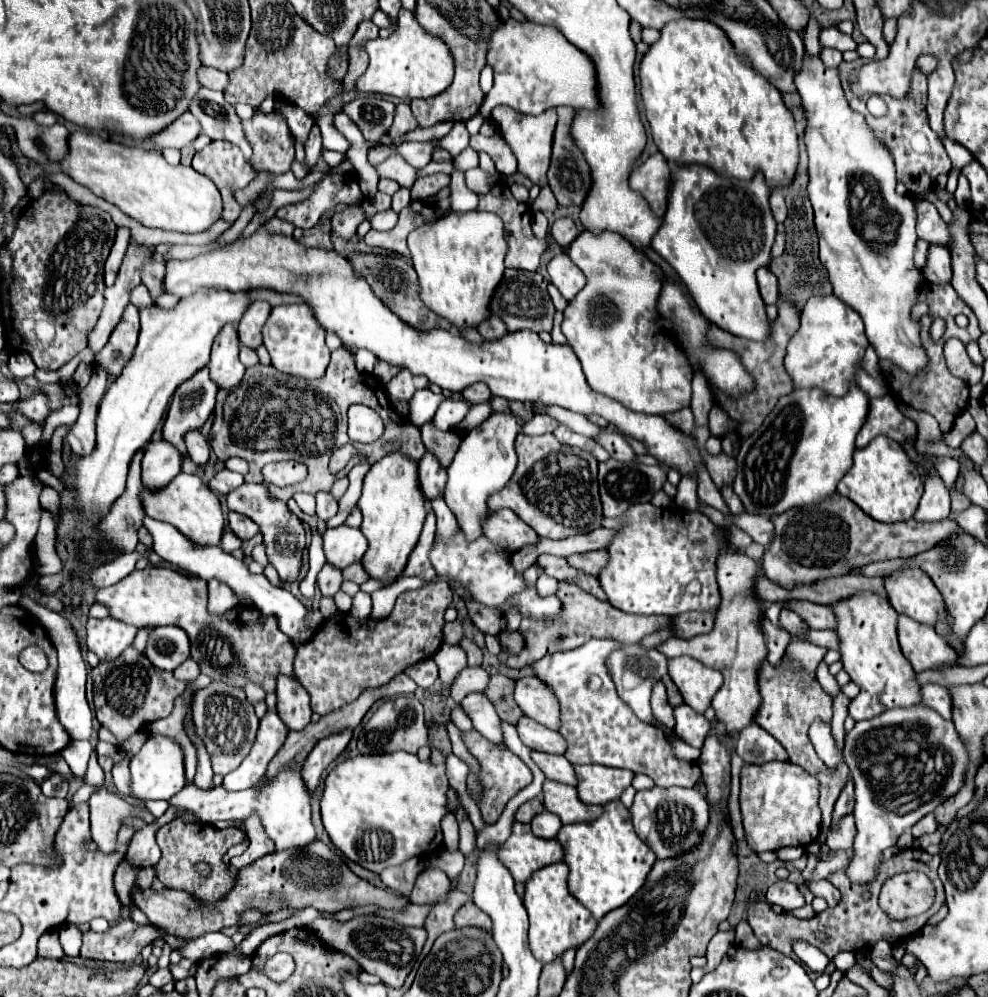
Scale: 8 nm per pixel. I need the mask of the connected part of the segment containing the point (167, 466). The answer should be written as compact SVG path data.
M160 439L146 445L142 459L142 483L148 491L158 491L166 487L170 479L180 473L180 469L182 457L170 443Z

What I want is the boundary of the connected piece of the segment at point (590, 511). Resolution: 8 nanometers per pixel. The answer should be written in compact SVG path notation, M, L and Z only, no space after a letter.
M554 435L516 439L518 467L508 485L488 501L490 511L512 509L540 537L566 539L594 531L602 525L602 503L598 495L598 461L582 449L560 445Z

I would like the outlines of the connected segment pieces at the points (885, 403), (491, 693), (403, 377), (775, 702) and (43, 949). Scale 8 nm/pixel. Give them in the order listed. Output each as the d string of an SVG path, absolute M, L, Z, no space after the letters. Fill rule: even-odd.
M886 395L886 397L870 399L870 413L856 437L856 447L858 449L866 447L878 435L886 435L896 443L904 445L910 437L916 437L916 433L918 433L916 423L906 415L902 415L894 399Z
M492 675L490 683L484 689L484 695L496 707L496 713L500 715L500 719L510 725L516 725L518 719L524 715L514 701L514 683L516 681L506 675Z
M400 371L388 385L386 385L386 391L390 395L390 399L404 399L404 401L410 401L412 395L418 391L418 389L424 389L428 387L428 379L424 379L424 375L412 375L410 371Z
M790 641L786 651L788 651L788 655L782 657L778 667L772 667L768 661L764 661L764 665L762 665L762 671L760 671L762 705L760 705L760 713L756 715L756 723L762 729L766 729L768 733L772 733L774 739L778 739L784 745L792 763L804 767L812 777L816 777L820 781L822 827L826 829L826 827L830 827L830 815L832 815L834 803L848 779L848 773L842 773L842 775L838 775L838 771L832 773L832 771L828 771L828 767L824 767L824 763L820 763L820 757L816 755L816 751L810 743L810 737L808 737L808 727L812 725L812 721L816 717L820 717L822 721L832 719L832 697L820 687L820 683L814 677L818 663L826 655L826 649L818 647L814 643L808 643L808 641ZM792 661L800 663L800 667L802 667L800 673L792 671L792 667L790 667Z
M46 931L40 937L40 941L38 941L38 955L40 957L52 957L52 959L62 959L64 957L64 951L60 947L56 931Z

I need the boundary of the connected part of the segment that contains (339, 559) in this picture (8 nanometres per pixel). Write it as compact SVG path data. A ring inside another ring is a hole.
M340 525L336 529L326 529L322 539L324 539L326 561L338 569L344 569L350 563L360 561L368 549L368 543L362 531L350 529L346 525Z

